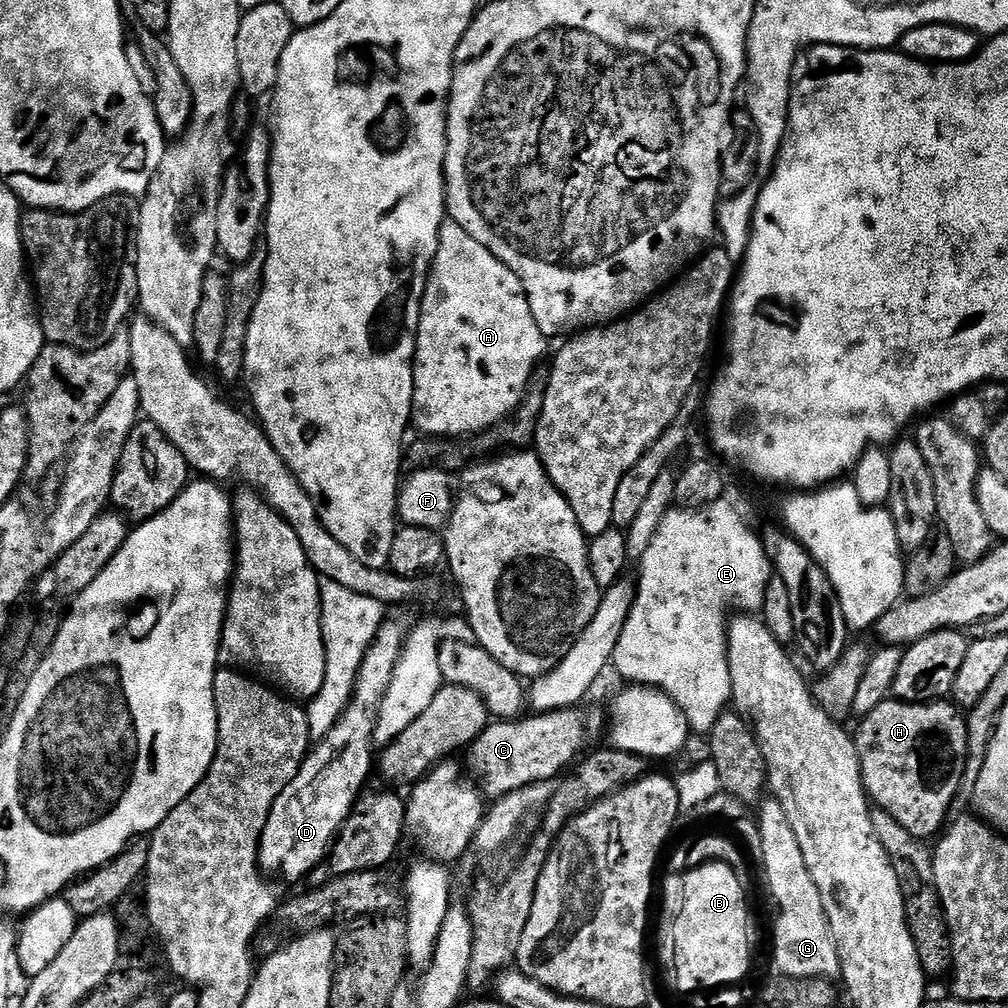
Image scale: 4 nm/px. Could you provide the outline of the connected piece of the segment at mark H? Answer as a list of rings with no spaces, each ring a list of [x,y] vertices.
[[[889,698],[870,710],[870,714],[863,717],[859,724],[860,729],[854,732],[854,739],[860,759],[860,777],[864,780],[864,790],[871,803],[886,810],[890,818],[897,820],[918,839],[927,841],[928,836],[935,837],[945,827],[953,811],[952,802],[968,757],[968,721],[961,709],[952,702],[906,704],[902,700]]]

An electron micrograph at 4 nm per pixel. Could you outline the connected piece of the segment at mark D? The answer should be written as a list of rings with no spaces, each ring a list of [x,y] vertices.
[[[385,619],[358,670],[356,689],[352,691],[347,710],[340,715],[330,734],[319,737],[318,743],[302,762],[298,774],[294,774],[294,782],[290,782],[290,786],[278,794],[270,810],[270,818],[266,818],[266,826],[260,835],[261,872],[280,872],[284,880],[300,880],[327,861],[332,845],[340,834],[340,827],[356,807],[368,775],[371,772],[373,775],[372,735],[382,698],[386,698],[386,690],[390,690],[405,639],[406,627],[403,622]]]

